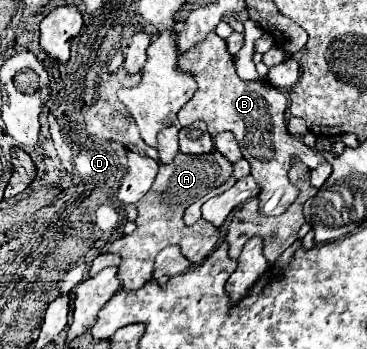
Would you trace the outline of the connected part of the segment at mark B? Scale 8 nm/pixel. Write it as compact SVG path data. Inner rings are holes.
M214 31L208 33L204 41L180 55L178 69L196 75L198 85L192 99L178 113L180 125L188 127L188 123L204 121L212 137L220 131L232 131L242 149L242 157L250 163L250 173L260 187L258 211L266 216L281 215L282 207L286 211L298 196L298 189L288 181L288 169L292 167L294 159L302 157L306 167L316 167L320 161L324 161L320 153L314 153L300 139L286 131L284 113L288 99L284 93L264 81L242 81L236 75L232 55L226 51L226 41L220 39Z

